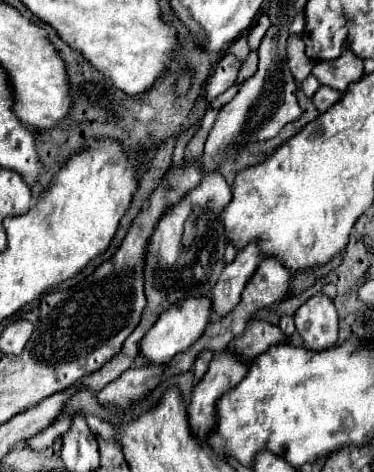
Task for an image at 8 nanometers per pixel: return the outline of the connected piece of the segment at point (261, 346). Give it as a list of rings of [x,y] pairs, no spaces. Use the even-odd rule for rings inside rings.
[[[252,320],[246,328],[246,334],[234,340],[232,350],[238,352],[244,360],[246,360],[246,354],[248,354],[248,360],[252,360],[252,356],[258,356],[266,352],[270,346],[284,344],[284,342],[286,342],[286,336],[278,326],[262,320]]]

